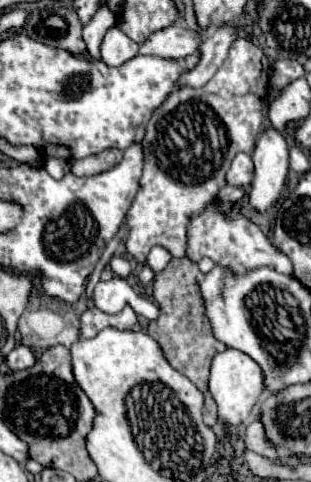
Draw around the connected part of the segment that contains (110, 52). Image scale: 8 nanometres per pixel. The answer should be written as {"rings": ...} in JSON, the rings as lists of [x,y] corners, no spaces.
{"rings":[[[111,27],[101,43],[101,59],[109,67],[121,67],[129,59],[133,59],[137,51],[139,45],[133,39],[129,39],[123,31],[117,31],[117,27]]]}

